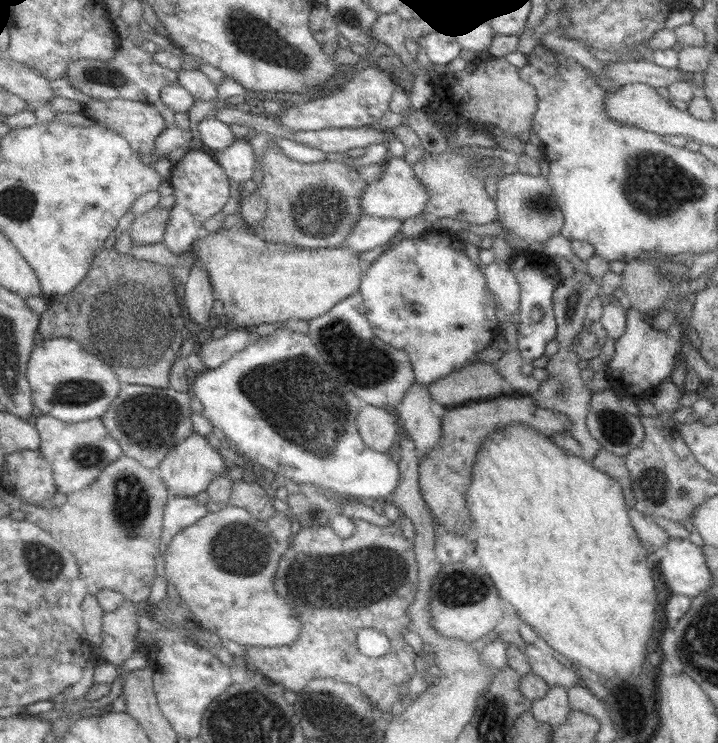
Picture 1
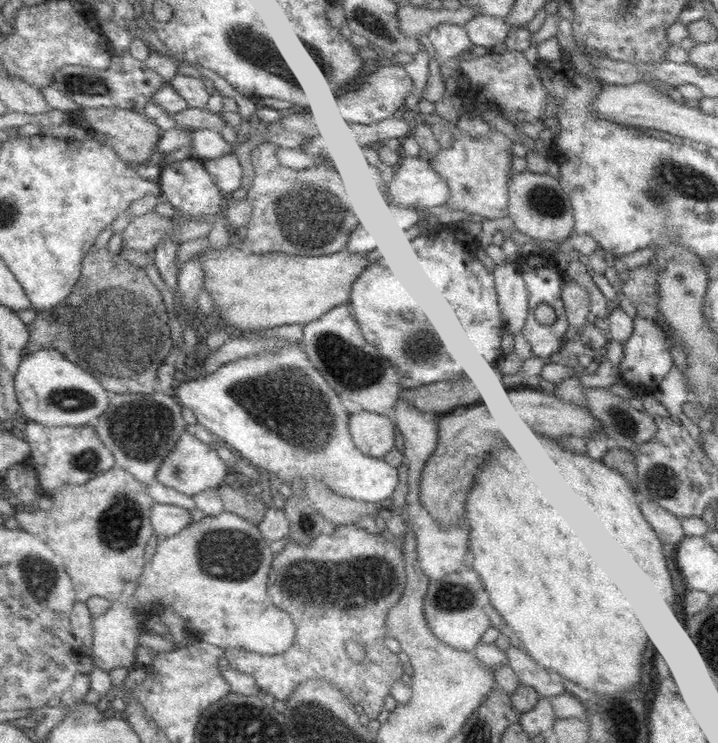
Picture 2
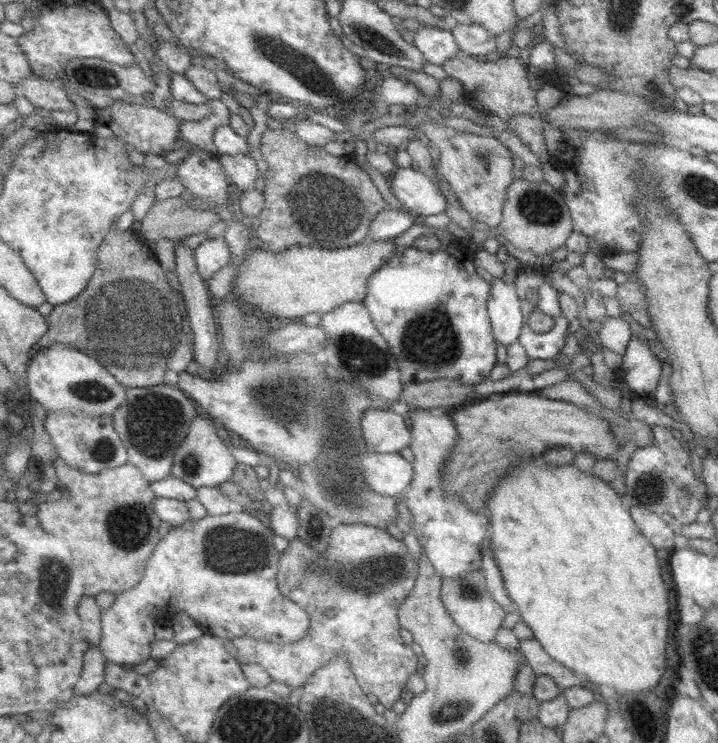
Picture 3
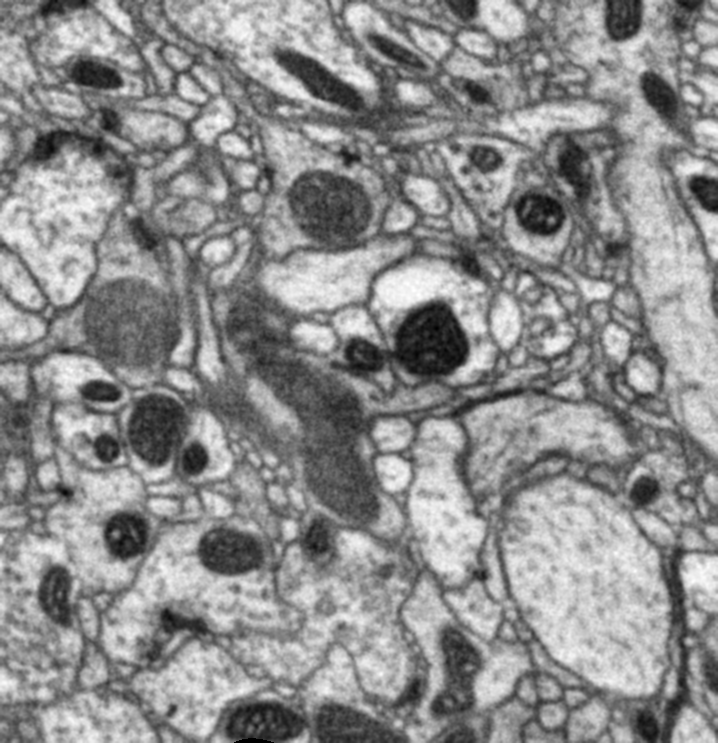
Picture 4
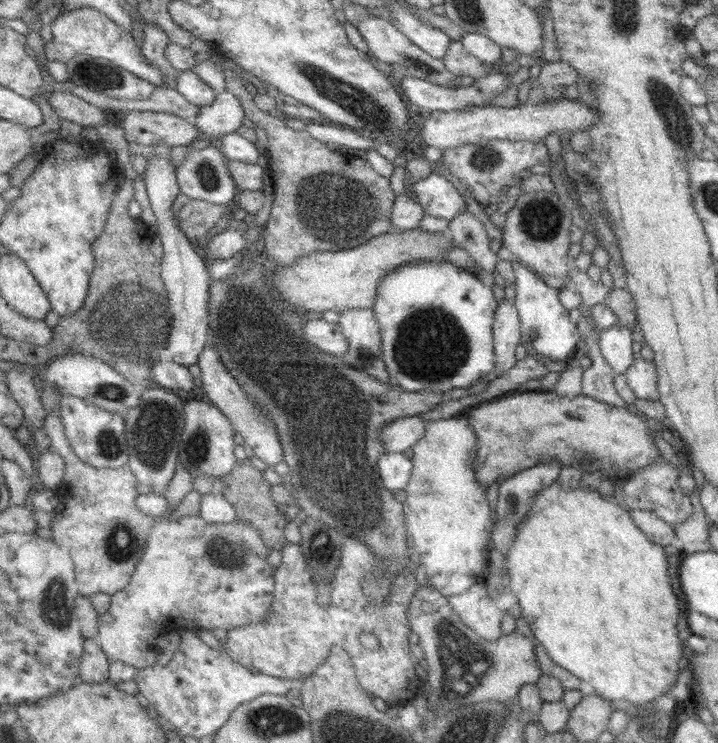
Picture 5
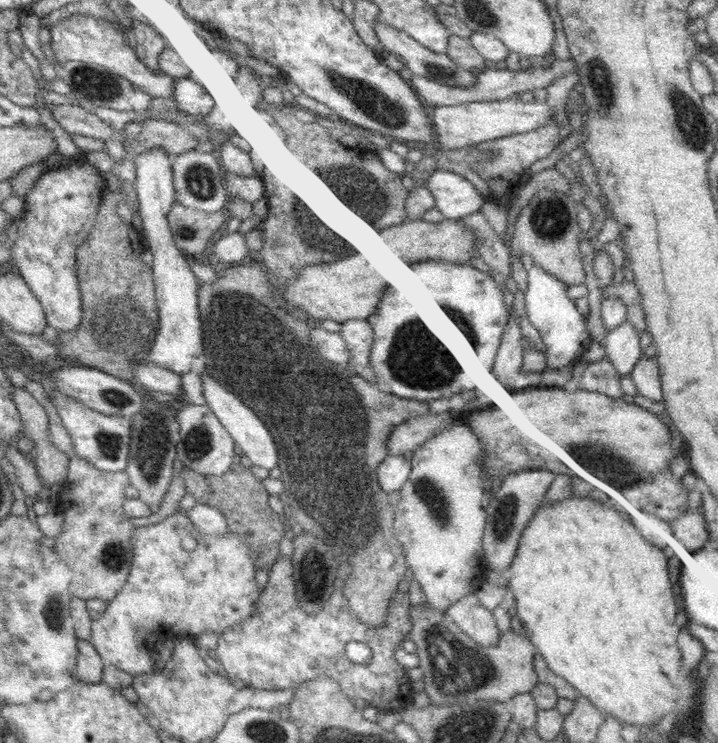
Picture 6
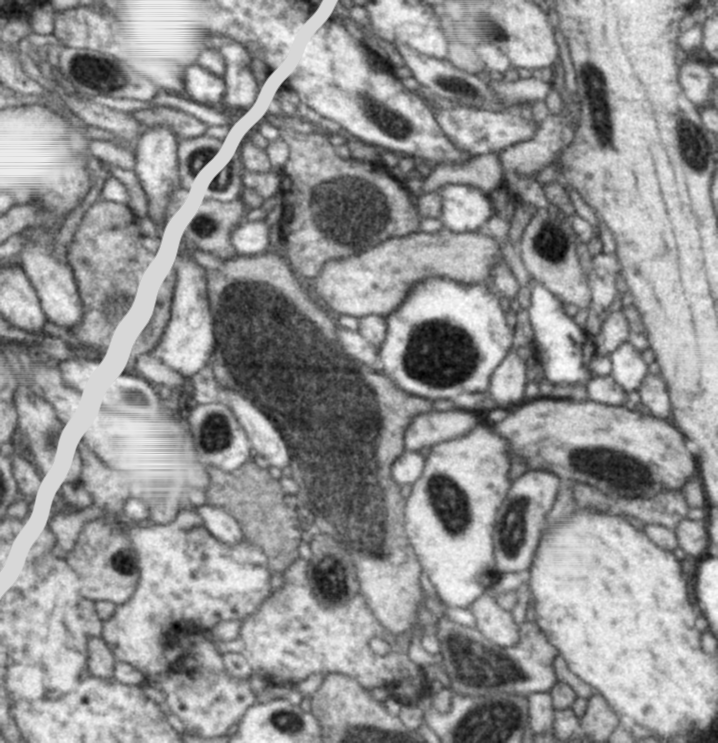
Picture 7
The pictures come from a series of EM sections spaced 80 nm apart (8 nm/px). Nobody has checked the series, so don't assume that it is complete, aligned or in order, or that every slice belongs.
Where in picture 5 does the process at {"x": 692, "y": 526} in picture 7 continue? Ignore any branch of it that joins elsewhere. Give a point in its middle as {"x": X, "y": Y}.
{"x": 693, "y": 536}

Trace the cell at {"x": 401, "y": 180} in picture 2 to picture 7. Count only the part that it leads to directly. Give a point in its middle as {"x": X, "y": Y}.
{"x": 465, "y": 209}

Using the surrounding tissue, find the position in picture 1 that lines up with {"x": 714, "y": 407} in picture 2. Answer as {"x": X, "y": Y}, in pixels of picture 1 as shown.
{"x": 707, "y": 412}

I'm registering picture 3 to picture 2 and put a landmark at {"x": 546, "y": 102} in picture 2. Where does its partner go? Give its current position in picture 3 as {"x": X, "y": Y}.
{"x": 538, "y": 107}

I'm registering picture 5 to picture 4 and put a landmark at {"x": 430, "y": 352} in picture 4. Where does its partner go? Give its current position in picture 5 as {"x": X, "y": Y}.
{"x": 430, "y": 352}

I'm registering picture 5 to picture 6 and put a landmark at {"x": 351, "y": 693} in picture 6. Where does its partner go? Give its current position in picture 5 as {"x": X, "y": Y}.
{"x": 363, "y": 681}

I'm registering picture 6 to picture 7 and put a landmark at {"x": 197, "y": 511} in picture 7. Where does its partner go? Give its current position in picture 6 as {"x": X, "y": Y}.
{"x": 185, "y": 512}

